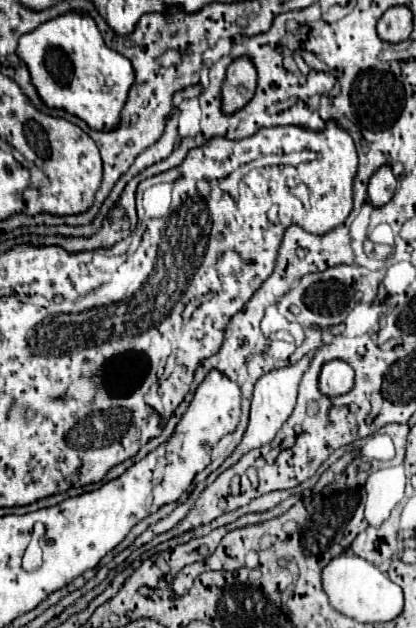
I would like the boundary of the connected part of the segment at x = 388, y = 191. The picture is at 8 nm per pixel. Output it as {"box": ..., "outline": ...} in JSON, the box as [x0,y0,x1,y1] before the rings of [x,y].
{"box":[367,166,397,206],"outline":[[[381,166],[369,180],[369,188],[367,188],[367,200],[373,206],[383,206],[387,204],[397,188],[397,178],[391,172],[391,166]]]}

